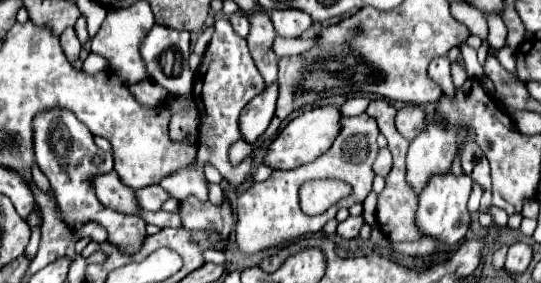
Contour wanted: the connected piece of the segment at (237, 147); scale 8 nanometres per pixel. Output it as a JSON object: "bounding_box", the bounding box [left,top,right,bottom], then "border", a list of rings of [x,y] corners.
{"bounding_box":[230,141,252,165],"border":[[[236,141],[236,143],[230,147],[230,163],[232,163],[232,165],[242,163],[250,153],[252,153],[252,145],[250,145],[250,143],[246,143],[246,141]]]}

